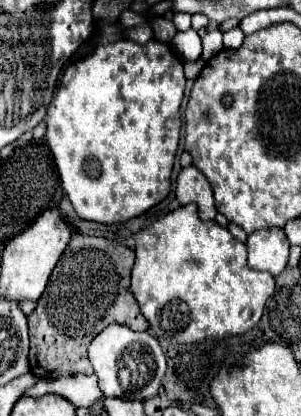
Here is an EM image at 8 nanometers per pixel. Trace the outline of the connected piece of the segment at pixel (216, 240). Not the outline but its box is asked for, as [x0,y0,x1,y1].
[131,204,275,344]

